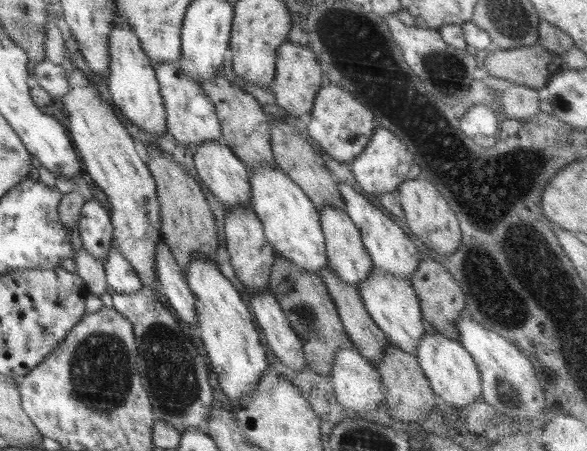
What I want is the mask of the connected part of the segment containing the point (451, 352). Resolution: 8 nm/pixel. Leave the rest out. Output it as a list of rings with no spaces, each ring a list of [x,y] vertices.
[[[429,325],[420,340],[415,356],[435,394],[450,406],[468,406],[476,402],[482,396],[481,376],[472,355],[457,339],[446,338]]]

